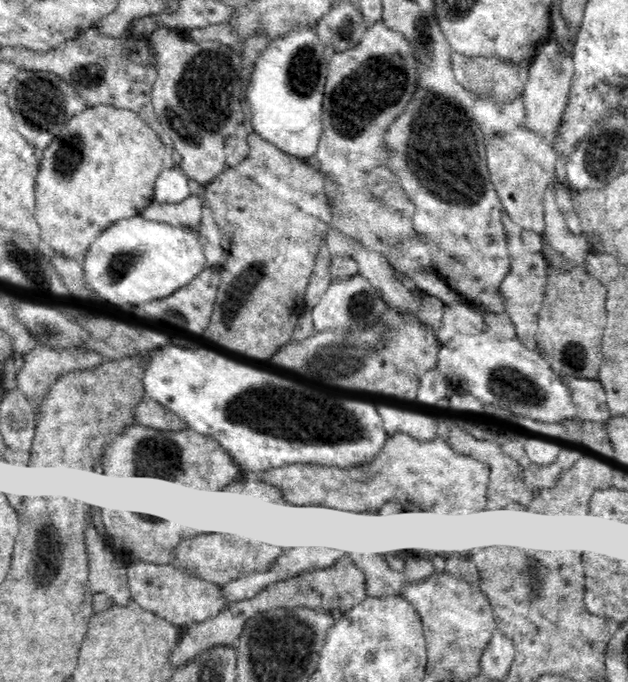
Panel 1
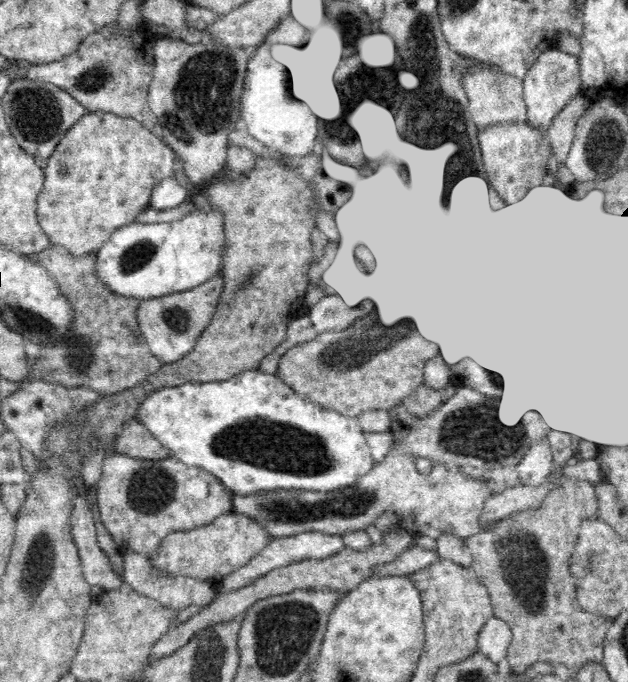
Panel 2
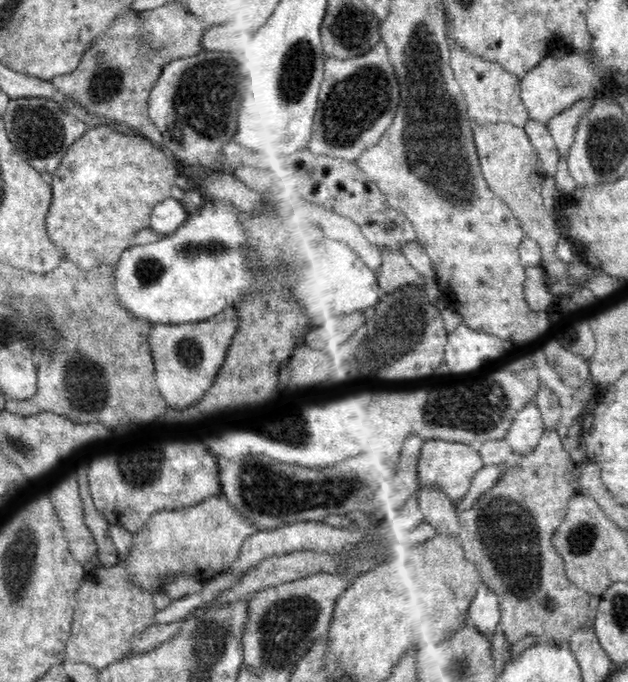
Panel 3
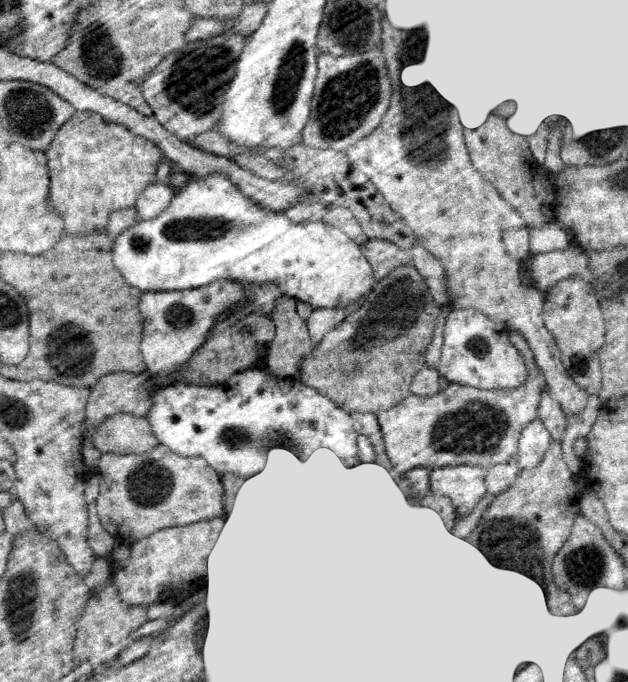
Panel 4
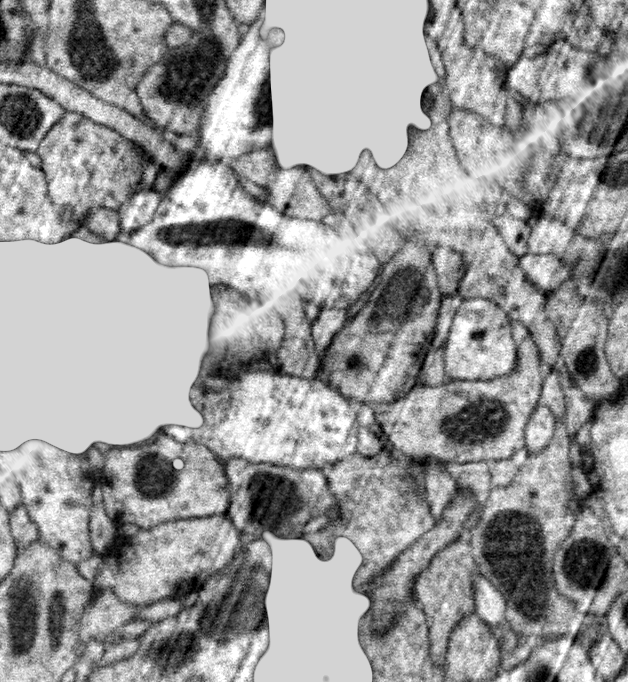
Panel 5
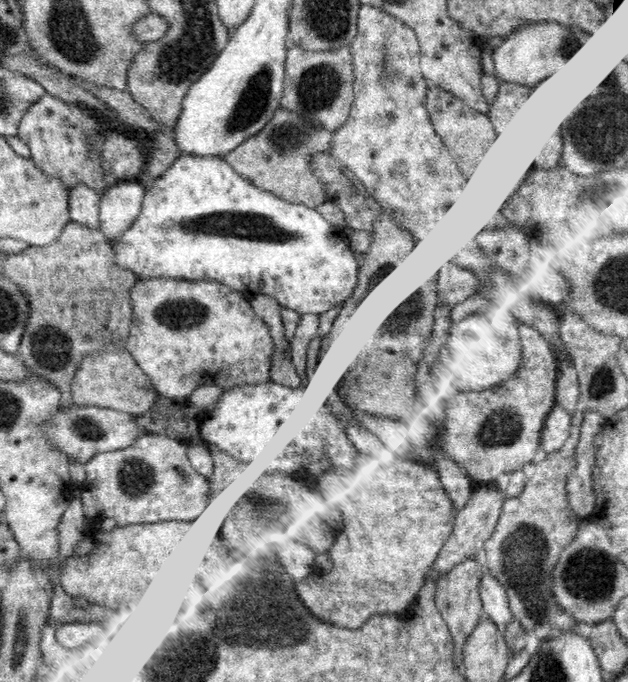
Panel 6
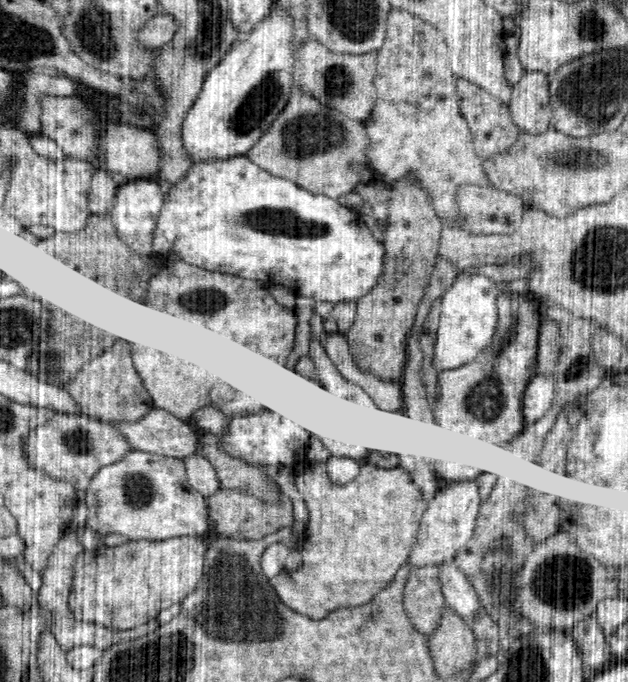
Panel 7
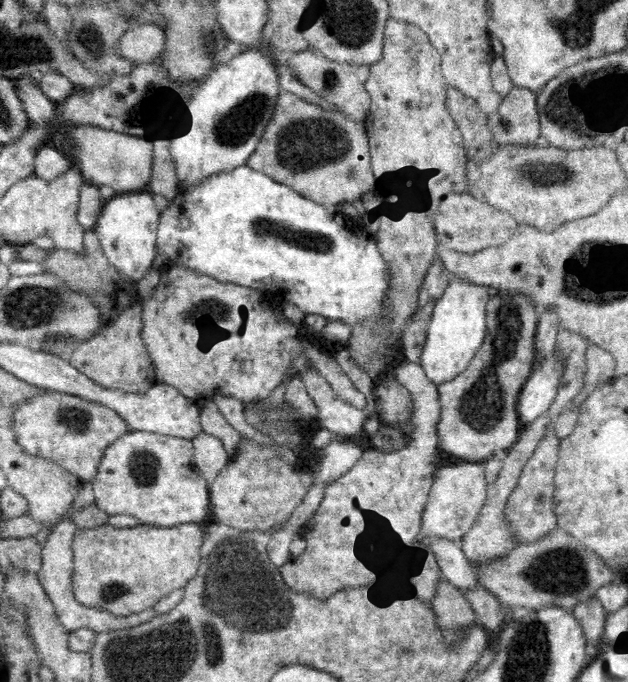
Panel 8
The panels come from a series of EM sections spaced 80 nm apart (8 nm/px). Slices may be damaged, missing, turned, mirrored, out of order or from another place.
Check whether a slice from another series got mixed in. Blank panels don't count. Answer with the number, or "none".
none

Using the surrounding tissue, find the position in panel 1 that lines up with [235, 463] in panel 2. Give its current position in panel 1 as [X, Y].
[242, 429]

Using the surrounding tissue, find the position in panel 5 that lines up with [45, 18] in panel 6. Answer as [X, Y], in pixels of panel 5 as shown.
[64, 34]

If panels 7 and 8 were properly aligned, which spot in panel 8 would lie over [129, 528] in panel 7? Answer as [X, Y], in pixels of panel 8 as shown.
[135, 511]

